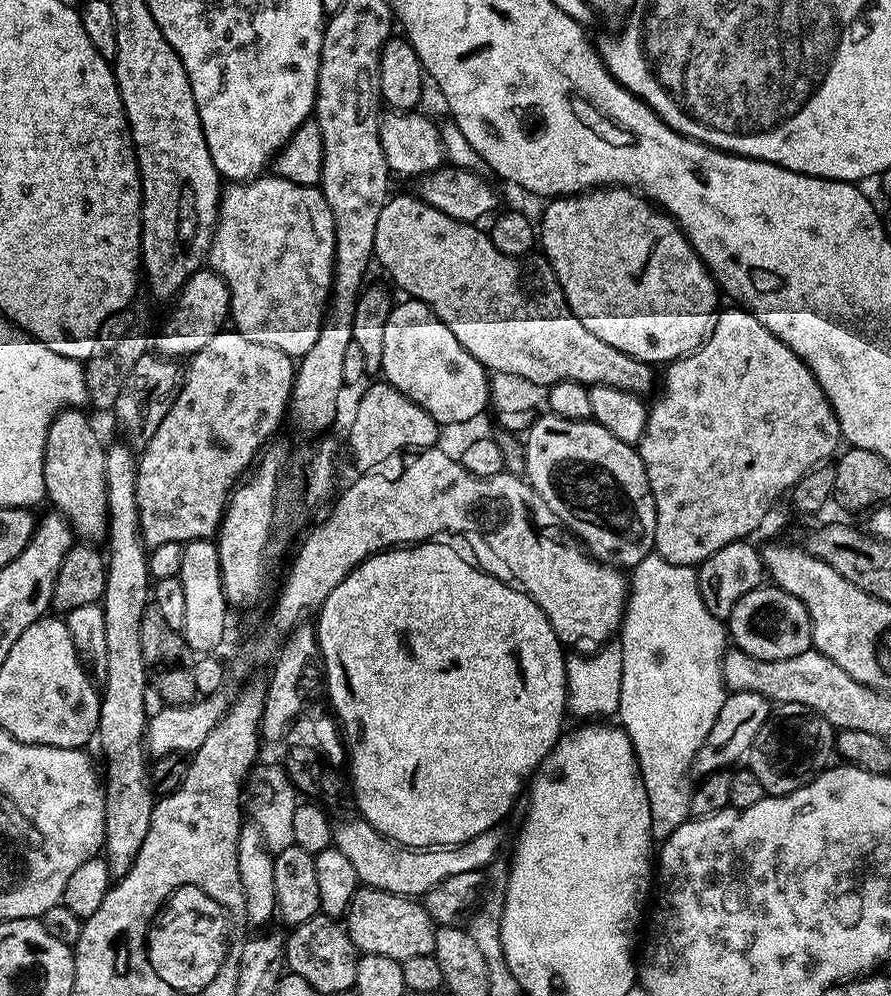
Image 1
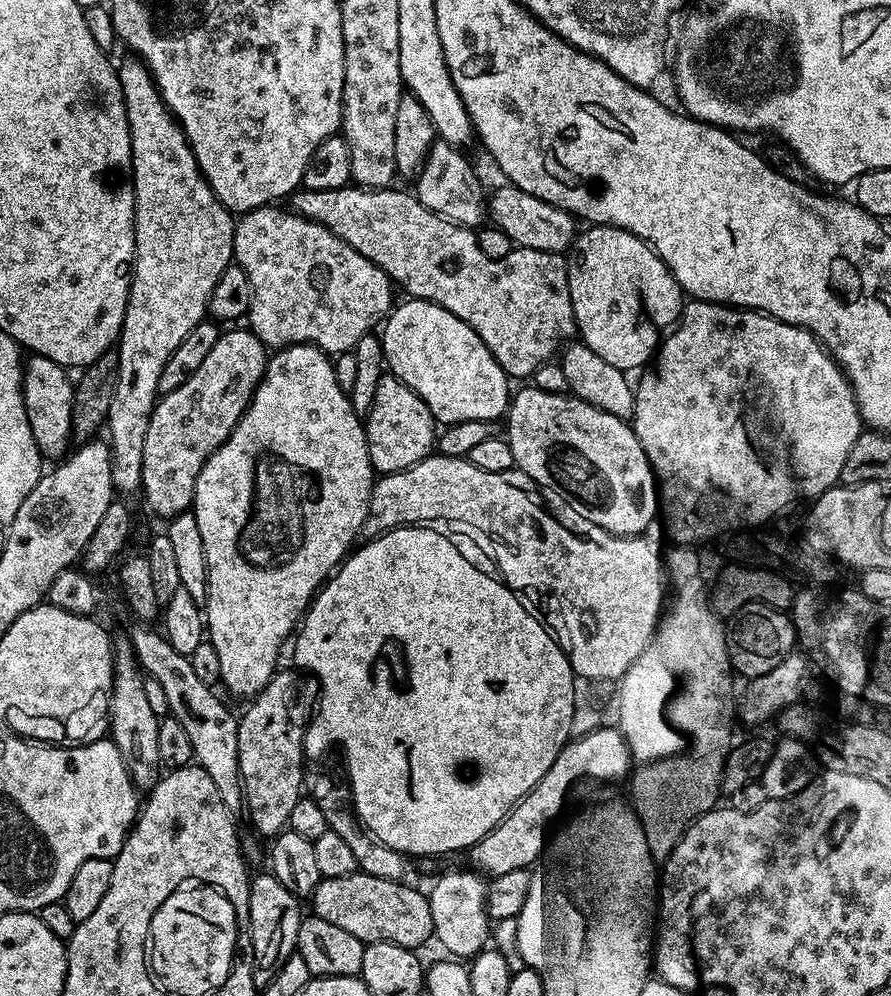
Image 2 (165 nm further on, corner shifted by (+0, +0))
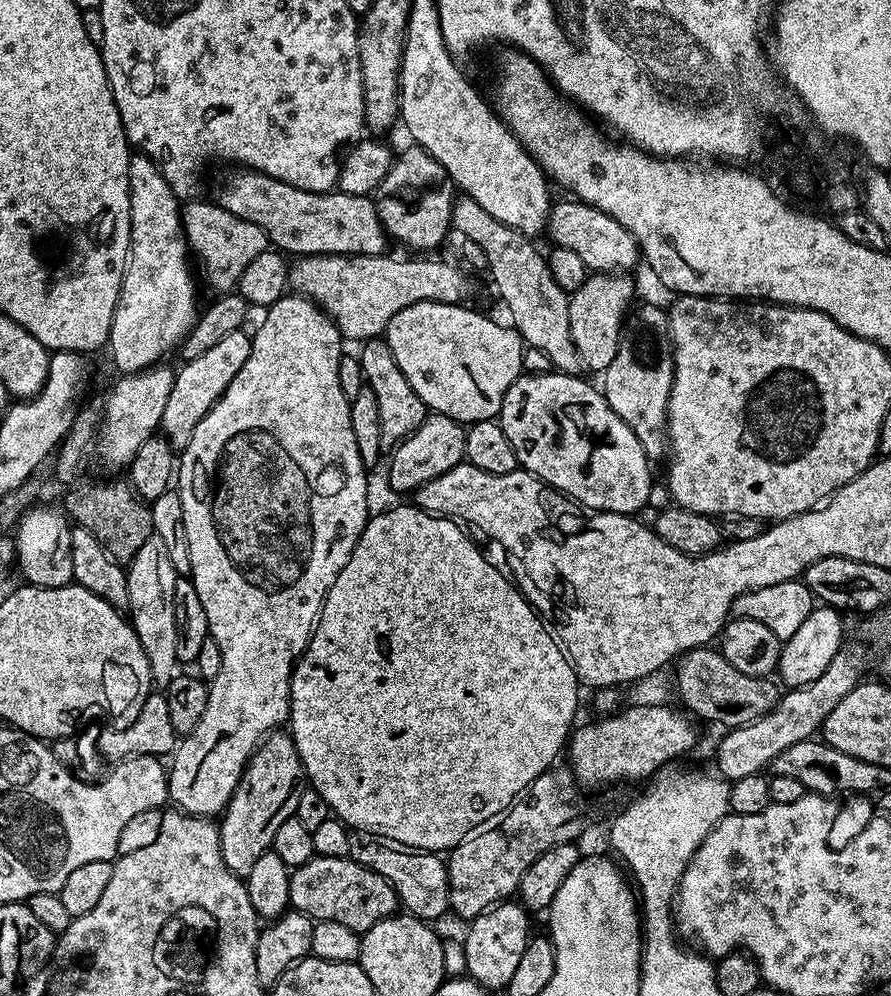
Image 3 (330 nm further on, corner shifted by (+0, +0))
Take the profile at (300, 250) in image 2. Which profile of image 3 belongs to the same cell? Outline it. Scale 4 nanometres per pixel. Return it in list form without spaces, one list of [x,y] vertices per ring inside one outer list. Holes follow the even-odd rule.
[[[301,256],[288,269],[288,282],[293,293],[306,296],[315,302],[336,324],[345,341],[375,340],[388,331],[390,318],[406,306],[418,302],[442,302],[443,304],[464,304],[472,292],[472,280],[463,267],[455,268],[448,260],[428,260],[432,258],[412,258],[399,260],[396,256]]]

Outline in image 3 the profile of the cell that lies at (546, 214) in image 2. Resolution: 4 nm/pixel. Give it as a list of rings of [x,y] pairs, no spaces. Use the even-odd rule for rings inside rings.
[[[567,198],[561,204],[553,203],[548,209],[548,226],[546,236],[557,248],[574,250],[586,262],[593,273],[622,272],[627,273],[641,259],[640,247],[626,230],[626,226],[618,226],[610,214],[598,210],[593,204],[585,204],[575,198]]]

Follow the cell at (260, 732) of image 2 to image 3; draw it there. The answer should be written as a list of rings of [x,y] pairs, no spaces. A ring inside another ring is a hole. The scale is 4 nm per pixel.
[[[284,730],[268,733],[248,759],[228,807],[218,820],[222,862],[235,876],[248,877],[258,858],[271,849],[278,826],[295,817],[305,787],[304,763],[291,735]]]

